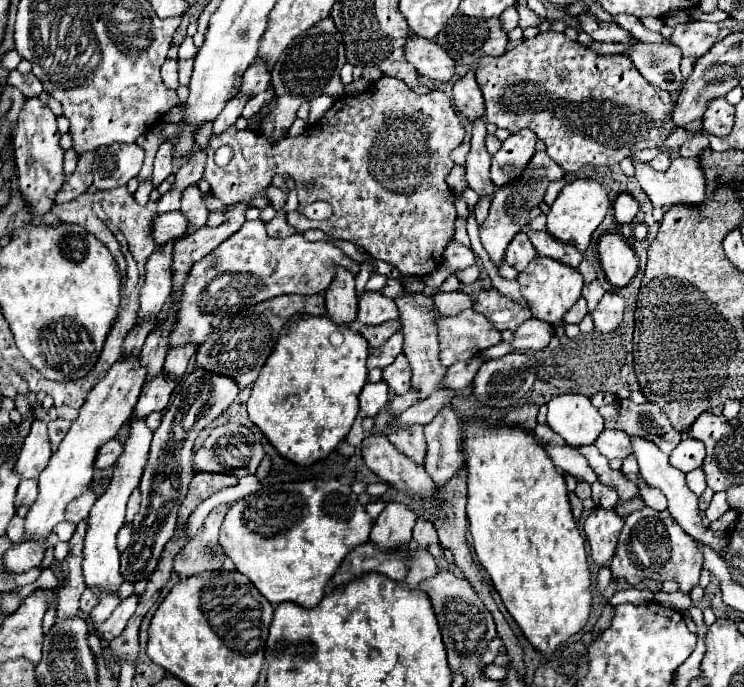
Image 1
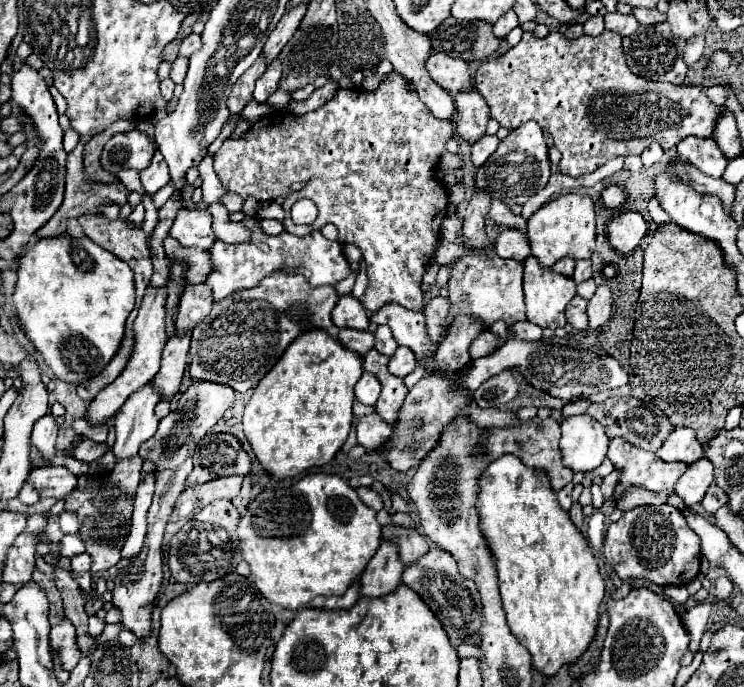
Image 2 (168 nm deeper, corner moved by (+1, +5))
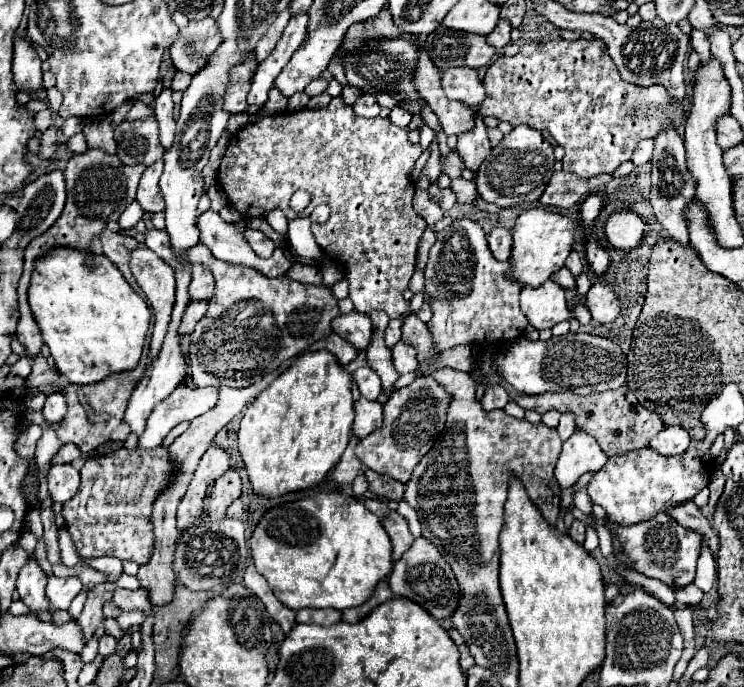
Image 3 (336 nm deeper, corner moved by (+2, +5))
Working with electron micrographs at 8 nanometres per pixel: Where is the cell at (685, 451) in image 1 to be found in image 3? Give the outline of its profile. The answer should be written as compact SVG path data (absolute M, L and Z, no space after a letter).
M667 426L657 436L651 438L649 446L663 456L675 456L675 454L683 454L689 442L691 438L681 426Z

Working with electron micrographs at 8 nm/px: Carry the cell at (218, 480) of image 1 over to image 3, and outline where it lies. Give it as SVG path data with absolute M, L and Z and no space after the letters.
M227 470L217 478L211 494L207 496L207 516L209 520L219 520L225 516L227 506L241 496L241 478L235 470Z

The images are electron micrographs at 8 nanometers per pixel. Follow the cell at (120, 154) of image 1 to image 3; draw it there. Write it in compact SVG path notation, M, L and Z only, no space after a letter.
M155 116L141 118L135 122L121 122L115 128L117 140L117 156L123 164L145 164L151 166L163 156L163 146L159 142L159 130Z

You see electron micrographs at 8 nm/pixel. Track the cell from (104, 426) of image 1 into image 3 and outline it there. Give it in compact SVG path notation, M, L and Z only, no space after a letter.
M139 244L137 250L133 250L129 268L139 288L143 290L145 298L149 300L149 306L155 316L153 338L151 338L151 358L149 358L153 362L163 344L163 338L171 320L173 302L175 302L173 268L163 258L157 258L157 254L153 254L153 250L149 250L145 244Z

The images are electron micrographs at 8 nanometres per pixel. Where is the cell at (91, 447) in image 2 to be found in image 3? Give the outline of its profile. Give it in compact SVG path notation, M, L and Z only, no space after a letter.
M63 444L61 450L53 456L51 466L53 466L53 464L69 464L69 462L73 462L73 460L79 458L79 456L81 456L81 450L77 450L77 446L73 446L73 444Z

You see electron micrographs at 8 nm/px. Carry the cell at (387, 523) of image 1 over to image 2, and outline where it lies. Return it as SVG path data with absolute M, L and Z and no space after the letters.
M380 540L380 546L362 574L360 596L384 596L402 582L402 560L398 560L398 544L394 540Z

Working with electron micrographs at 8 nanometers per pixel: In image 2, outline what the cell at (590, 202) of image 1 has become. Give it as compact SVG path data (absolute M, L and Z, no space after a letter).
M562 194L542 206L528 220L528 242L532 254L542 262L542 266L552 266L558 258L574 258L588 260L594 252L594 226L596 226L596 210L594 200L584 194Z

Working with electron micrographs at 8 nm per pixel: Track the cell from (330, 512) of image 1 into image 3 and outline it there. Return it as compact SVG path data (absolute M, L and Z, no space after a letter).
M319 492L311 498L269 510L249 542L257 572L265 576L273 594L291 610L335 608L343 612L345 608L361 606L373 596L377 582L385 580L393 568L389 534L385 534L379 518L371 514L361 500L343 492Z

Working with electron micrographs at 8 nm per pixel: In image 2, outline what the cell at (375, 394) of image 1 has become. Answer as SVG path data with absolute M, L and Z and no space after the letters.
M364 372L360 376L360 380L356 382L354 386L354 394L356 394L356 400L366 404L366 406L374 406L378 396L380 396L380 382L374 374L370 372Z

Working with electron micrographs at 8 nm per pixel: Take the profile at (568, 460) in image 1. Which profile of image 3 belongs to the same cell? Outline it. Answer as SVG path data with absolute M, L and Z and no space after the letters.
M421 376L415 378L409 386L399 388L395 392L391 392L383 404L383 424L381 428L375 430L375 434L369 434L365 438L361 438L355 446L355 456L373 472L377 474L387 474L391 478L395 478L397 482L405 484L409 482L413 468L421 462L421 458L431 450L433 442L439 438L441 430L445 428L445 418L447 418L447 406L449 404L449 394L441 388L439 382L435 382L431 376Z

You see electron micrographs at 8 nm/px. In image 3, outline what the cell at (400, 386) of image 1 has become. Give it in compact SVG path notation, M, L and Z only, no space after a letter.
M397 342L393 346L393 364L399 374L415 372L417 368L417 352L407 342Z

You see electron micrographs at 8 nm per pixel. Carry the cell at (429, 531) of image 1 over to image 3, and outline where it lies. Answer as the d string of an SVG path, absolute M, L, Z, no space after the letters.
M365 470L365 478L369 482L369 490L375 492L377 496L385 496L387 500L395 500L395 502L401 502L403 500L403 488L405 486L399 484L397 480L379 476L373 470Z

